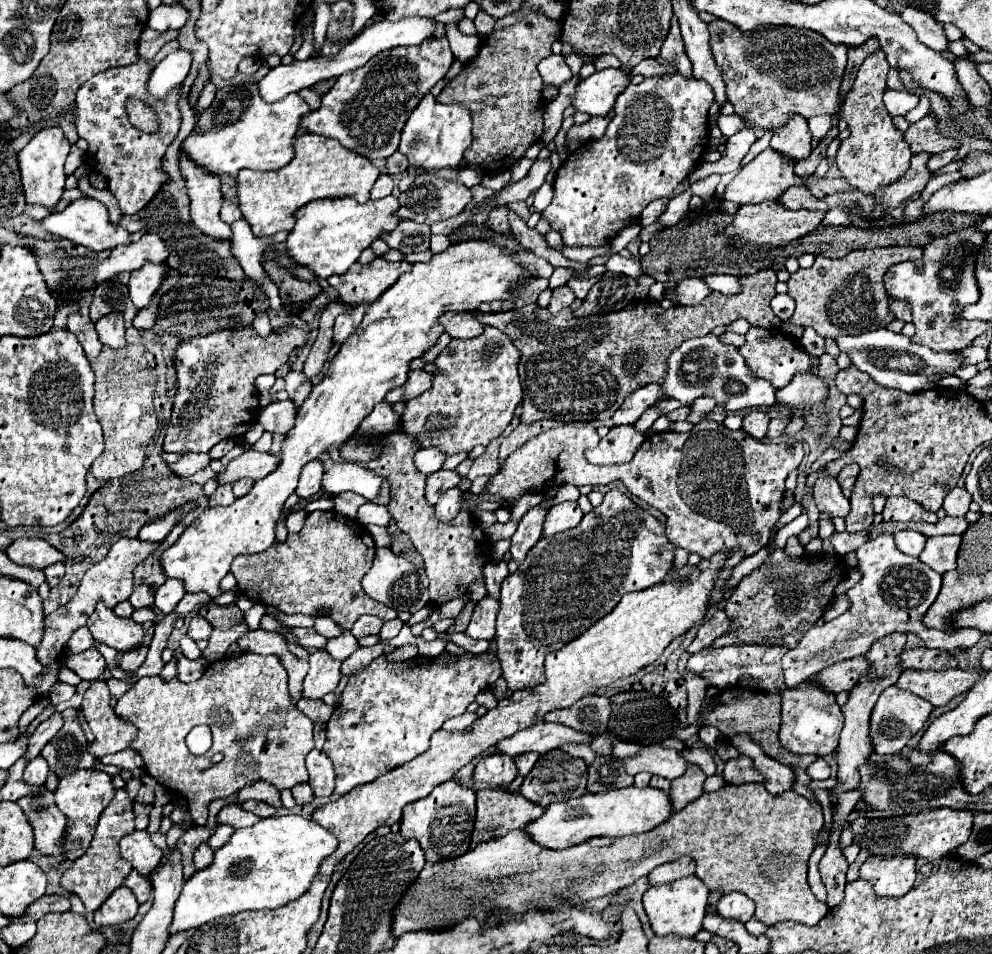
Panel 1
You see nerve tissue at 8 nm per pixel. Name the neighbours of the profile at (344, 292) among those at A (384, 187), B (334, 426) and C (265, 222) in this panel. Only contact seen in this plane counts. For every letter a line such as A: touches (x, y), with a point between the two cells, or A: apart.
A: apart
B: touches (391, 286)
C: apart

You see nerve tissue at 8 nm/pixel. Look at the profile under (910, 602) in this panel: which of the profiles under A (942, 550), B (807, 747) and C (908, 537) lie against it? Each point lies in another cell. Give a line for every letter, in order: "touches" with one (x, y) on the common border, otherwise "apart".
A: touches (929, 566)
B: touches (800, 683)
C: touches (902, 551)

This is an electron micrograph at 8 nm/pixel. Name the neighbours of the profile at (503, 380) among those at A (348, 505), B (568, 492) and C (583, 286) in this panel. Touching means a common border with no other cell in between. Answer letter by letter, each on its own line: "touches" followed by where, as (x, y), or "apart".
A: apart
B: apart
C: apart

